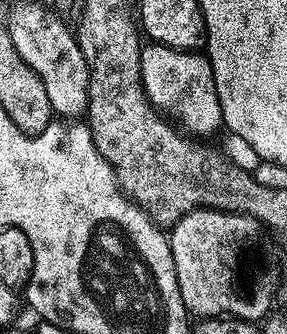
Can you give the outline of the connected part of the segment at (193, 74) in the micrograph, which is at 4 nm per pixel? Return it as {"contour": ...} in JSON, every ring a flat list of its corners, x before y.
{"contour":[[146,43,141,50,141,86,157,112,164,114,170,121,178,120,190,132,188,133,190,137,209,136,216,128,222,127,221,107,219,98,215,94,215,78,209,65,208,55,200,51,180,52,162,44]]}

